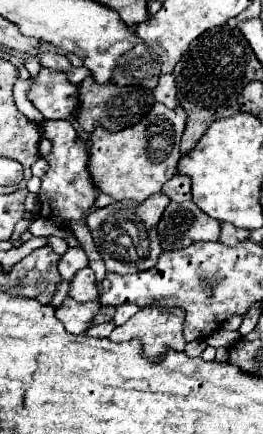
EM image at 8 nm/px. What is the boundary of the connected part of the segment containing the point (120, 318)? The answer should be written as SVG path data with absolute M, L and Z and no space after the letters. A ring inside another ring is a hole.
M123 304L123 306L117 306L117 312L115 312L115 318L113 318L113 322L115 322L115 326L121 326L121 324L125 324L133 314L137 314L139 312L139 306L135 306L135 304Z

